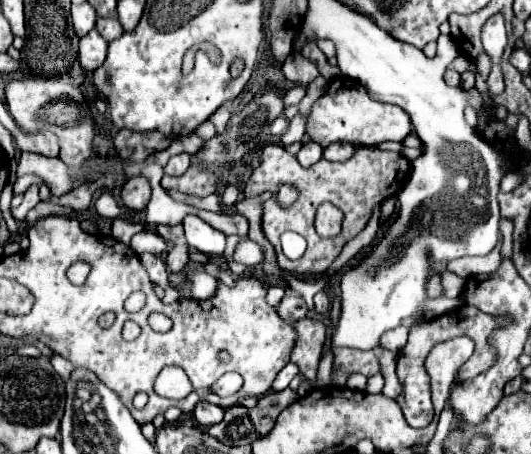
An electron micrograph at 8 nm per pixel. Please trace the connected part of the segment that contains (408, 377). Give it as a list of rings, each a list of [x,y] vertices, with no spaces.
[[[461,305],[459,309],[455,309],[453,313],[447,313],[447,315],[441,315],[433,321],[425,321],[425,323],[419,323],[419,325],[413,325],[411,331],[409,331],[409,341],[407,345],[403,347],[399,359],[397,359],[397,377],[403,385],[403,399],[397,399],[399,407],[403,409],[403,415],[405,415],[405,421],[411,425],[411,427],[427,427],[433,420],[433,404],[431,400],[431,391],[429,391],[429,375],[423,367],[425,363],[425,357],[427,353],[431,351],[431,347],[435,343],[441,343],[441,341],[447,341],[447,339],[453,339],[457,335],[467,335],[475,341],[475,353],[471,355],[471,359],[463,365],[458,373],[453,385],[459,383],[459,381],[465,381],[465,379],[471,379],[471,377],[477,377],[479,373],[485,373],[485,369],[489,369],[493,365],[493,361],[497,359],[497,351],[493,349],[493,345],[489,345],[489,337],[493,331],[497,329],[503,329],[505,325],[511,323],[511,317],[493,317],[493,315],[485,315],[481,313],[477,307],[471,307],[471,305]]]

